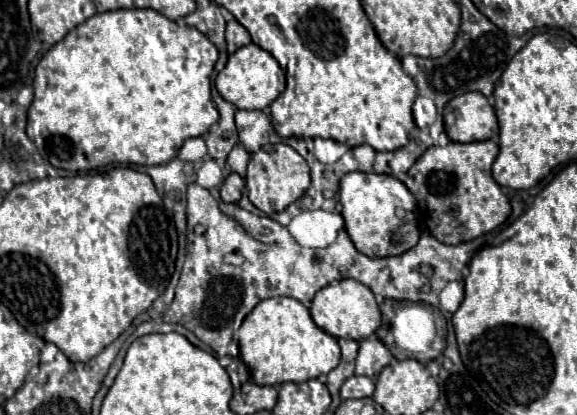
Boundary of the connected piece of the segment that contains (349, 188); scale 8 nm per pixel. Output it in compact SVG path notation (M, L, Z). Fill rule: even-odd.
M353 171L343 175L339 197L341 197L341 215L345 219L345 229L357 251L365 253L367 257L401 255L419 241L419 229L415 217L417 203L415 197L399 179L391 175ZM395 231L401 231L405 235L403 245L393 243Z

